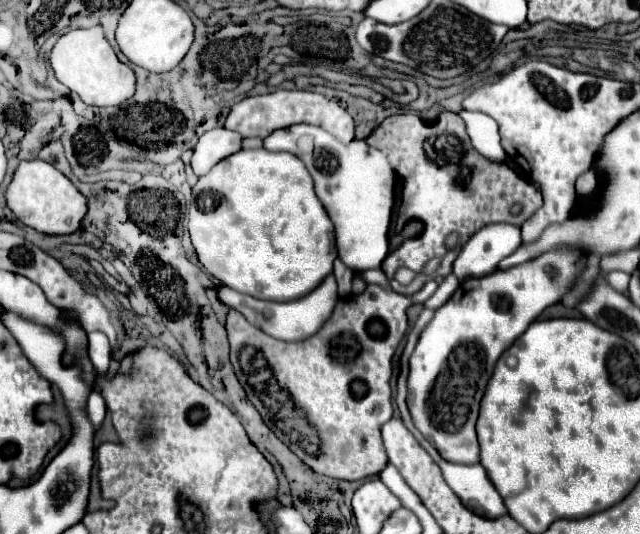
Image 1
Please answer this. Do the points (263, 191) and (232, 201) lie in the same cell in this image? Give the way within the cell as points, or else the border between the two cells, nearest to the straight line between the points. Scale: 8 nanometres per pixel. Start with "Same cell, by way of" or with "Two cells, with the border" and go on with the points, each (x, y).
Same cell, by way of (251, 203)

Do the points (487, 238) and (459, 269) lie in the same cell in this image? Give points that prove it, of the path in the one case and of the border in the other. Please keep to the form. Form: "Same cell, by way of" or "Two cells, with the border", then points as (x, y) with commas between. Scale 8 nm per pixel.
Same cell, by way of (476, 249)

